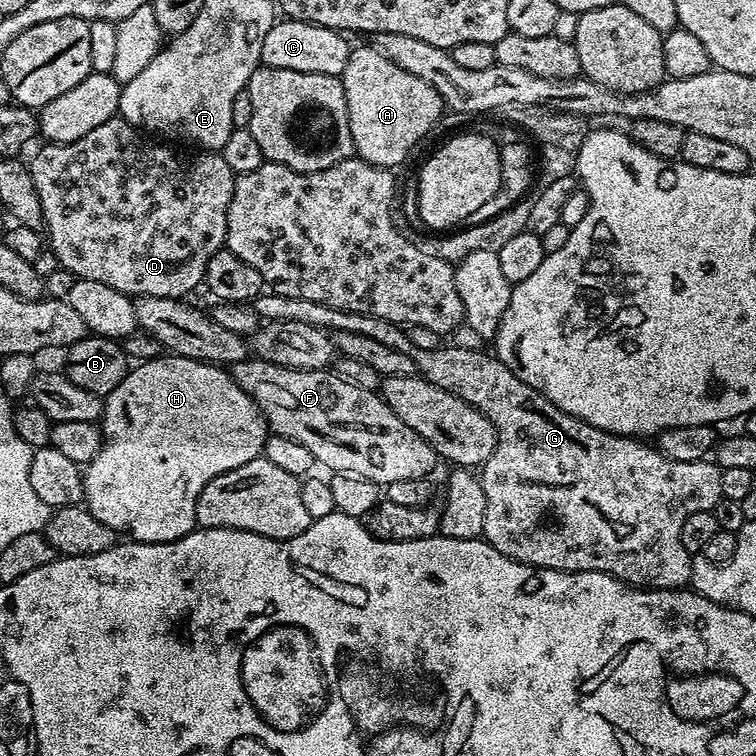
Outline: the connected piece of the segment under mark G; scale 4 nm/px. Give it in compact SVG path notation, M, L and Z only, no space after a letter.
M275 294L257 296L254 301L254 309L257 315L265 321L306 322L310 326L325 329L332 334L338 332L366 334L366 338L374 338L386 346L391 346L393 350L402 350L402 354L406 354L412 359L417 373L423 376L424 379L430 381L434 386L462 398L467 404L474 406L482 414L486 414L486 418L490 418L490 422L496 428L496 445L494 446L494 454L490 454L490 458L478 472L480 485L486 494L486 526L484 527L483 539L493 544L499 552L506 554L511 560L517 560L523 564L532 564L535 568L549 568L559 572L605 572L618 580L623 580L625 584L649 590L658 588L680 590L691 581L692 556L686 550L686 546L682 546L682 522L686 522L686 518L690 518L690 514L713 511L717 502L722 498L722 469L719 464L711 459L678 462L674 458L666 458L660 453L659 448L645 442L643 439L631 436L615 436L612 432L590 426L586 421L579 420L577 416L566 414L561 408L554 406L554 402L547 400L538 390L526 386L526 382L522 382L522 378L513 374L501 360L496 359L495 355L488 353L487 356L486 353L475 352L472 348L447 348L447 346L441 346L434 350L422 350L412 344L411 335L401 325L390 322L386 318L378 318L370 314L358 314L357 312L343 312L337 308L322 306L318 302L306 302L306 298L286 298Z

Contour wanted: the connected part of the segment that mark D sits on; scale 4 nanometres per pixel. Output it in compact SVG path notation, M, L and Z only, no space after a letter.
M113 118L102 122L102 126L98 126L95 130L90 130L90 134L78 138L78 142L41 143L41 148L33 154L32 160L27 161L28 173L32 176L34 190L38 194L43 227L48 227L46 240L50 245L50 252L56 255L55 263L59 267L68 269L73 276L81 280L106 282L106 286L114 286L114 290L133 298L141 296L184 298L187 297L187 292L194 291L196 287L199 289L203 285L210 258L225 247L226 214L236 185L236 176L230 170L230 166L226 166L224 157L219 151L200 150L195 153L197 156L187 156L186 153L180 152L176 156L174 149L163 148L160 144L147 144L143 138L145 139L131 122L123 118Z

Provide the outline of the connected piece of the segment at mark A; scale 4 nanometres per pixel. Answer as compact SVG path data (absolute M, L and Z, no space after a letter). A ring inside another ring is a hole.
M365 46L365 48L353 47L348 54L346 62L346 70L343 74L344 89L346 90L346 106L350 114L350 134L354 138L354 146L356 147L355 155L359 159L366 161L368 164L373 164L379 168L395 169L396 164L400 164L412 152L412 147L431 130L435 124L439 125L442 120L442 113L445 111L446 105L443 98L438 94L438 90L434 90L434 86L430 86L430 82L422 82L422 78L414 78L414 74L406 74L406 70L402 70L402 66L394 66L394 62L390 62L390 58L386 58L377 48Z

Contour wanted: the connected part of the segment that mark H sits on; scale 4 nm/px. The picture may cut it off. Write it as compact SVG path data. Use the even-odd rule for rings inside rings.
M161 354L154 360L145 360L129 367L128 372L118 382L116 389L110 395L103 397L104 414L100 417L98 423L100 431L104 434L104 441L94 454L94 458L89 464L83 465L82 475L84 477L84 499L88 512L98 518L98 522L106 522L117 534L126 535L133 541L142 544L165 544L171 540L181 540L188 532L197 527L196 522L196 503L198 494L218 474L226 470L234 470L246 462L253 460L255 456L261 455L264 450L266 438L270 435L268 423L264 420L264 415L260 413L260 407L252 400L251 394L242 390L238 382L221 365L208 364L204 360L191 360L185 356L174 356L171 354Z

